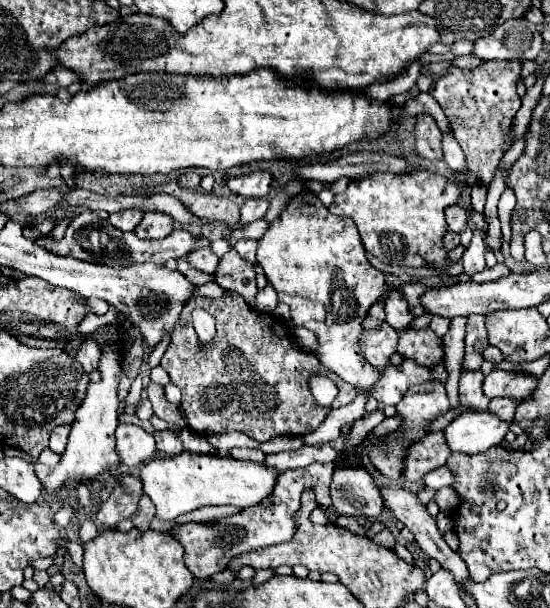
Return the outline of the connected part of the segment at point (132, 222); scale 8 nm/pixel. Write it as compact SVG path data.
M129 208L117 214L109 216L109 222L119 228L119 230L135 230L135 226L141 222L141 218L145 216L145 212L141 208Z

